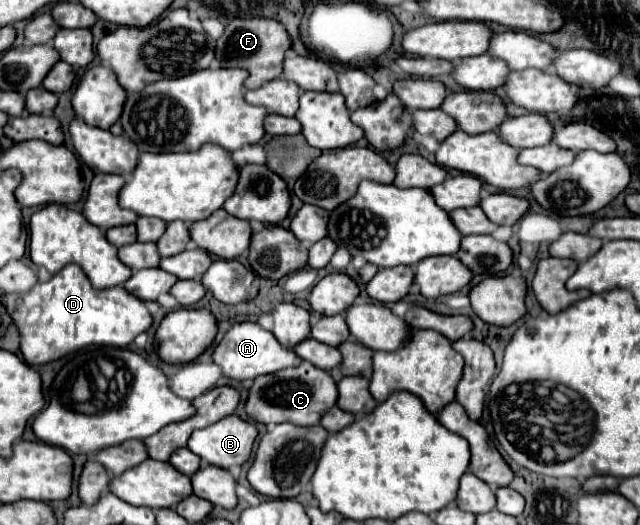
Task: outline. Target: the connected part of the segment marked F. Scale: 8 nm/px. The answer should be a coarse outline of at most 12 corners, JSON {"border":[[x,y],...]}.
{"border":[[233,19],[217,61],[247,89],[283,73],[291,37],[275,19]]}

